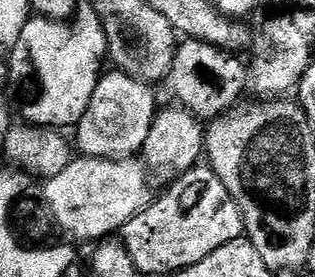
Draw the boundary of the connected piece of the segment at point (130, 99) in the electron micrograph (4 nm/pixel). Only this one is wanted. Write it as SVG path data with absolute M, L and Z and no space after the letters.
M110 69L101 76L98 84L96 85L95 92L92 93L91 100L88 104L88 109L83 114L83 119L80 120L76 126L76 132L78 132L78 143L76 139L76 147L78 147L83 156L89 157L91 159L128 159L131 158L135 153L141 152L144 141L148 141L148 129L152 129L152 121L154 120L156 114L156 106L154 107L154 91L155 88L149 83L144 83L140 79L134 79L131 75L126 75L123 71L117 69Z

